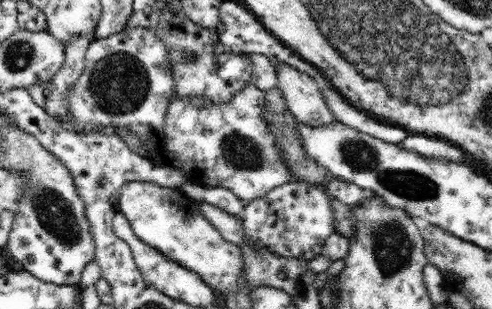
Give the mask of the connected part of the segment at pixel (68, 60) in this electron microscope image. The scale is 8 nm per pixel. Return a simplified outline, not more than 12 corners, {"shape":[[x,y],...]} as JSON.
{"shape":[[74,36],[49,82],[27,89],[49,116],[69,118],[69,91],[85,69],[91,41]]}

